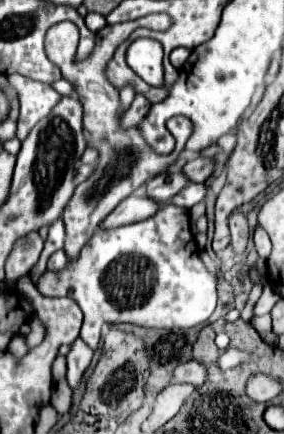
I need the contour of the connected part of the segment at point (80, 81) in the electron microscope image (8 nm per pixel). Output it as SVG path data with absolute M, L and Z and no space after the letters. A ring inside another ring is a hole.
M63 21L61 25L55 25L53 29L49 29L49 33L45 37L45 51L47 57L59 65L63 79L67 79L81 105L83 105L83 129L89 135L87 137L87 145L99 151L99 159L97 159L97 167L91 173L91 177L87 181L83 181L81 185L77 185L69 205L65 207L63 213L63 221L65 221L65 253L69 255L69 259L75 259L81 251L81 247L89 241L89 237L95 233L95 229L99 227L99 223L125 199L129 197L135 187L141 187L143 183L147 183L151 177L165 173L169 169L169 165L179 157L179 153L183 151L193 125L187 117L171 117L167 121L167 129L171 131L171 135L175 137L175 151L171 155L157 155L153 153L153 149L149 149L149 145L145 143L145 139L141 137L141 131L137 127L131 129L123 129L121 127L121 101L119 101L119 91L117 87L113 87L109 83L109 79L105 77L105 65L111 61L117 45L121 45L121 41L125 41L135 29L139 27L137 21L127 21L127 23L117 23L117 25L105 25L99 33L97 33L97 45L93 49L93 53L77 63L73 61L79 42L79 30L71 21Z

